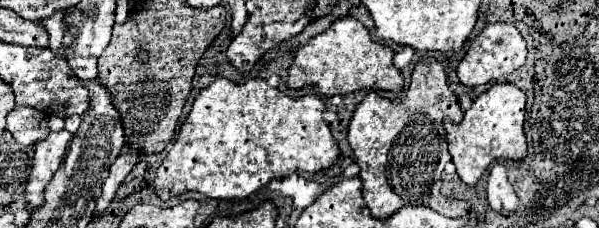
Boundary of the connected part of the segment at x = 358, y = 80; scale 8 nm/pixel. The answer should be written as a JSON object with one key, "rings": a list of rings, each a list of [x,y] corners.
{"rings":[[[340,18],[326,32],[318,34],[298,50],[290,66],[288,86],[292,90],[310,86],[324,96],[344,96],[356,90],[386,90],[400,94],[400,90],[404,88],[404,78],[394,66],[392,58],[394,50],[390,46],[372,42],[366,26],[362,26],[354,18]]]}

